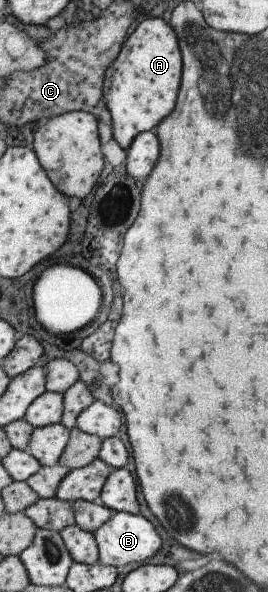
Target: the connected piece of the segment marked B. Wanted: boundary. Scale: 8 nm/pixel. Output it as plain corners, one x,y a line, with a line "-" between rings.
115,511
93,532
93,537
97,546
97,562
104,566
124,566
130,562
146,560
162,544
151,522
148,522
140,513
130,514
126,511

